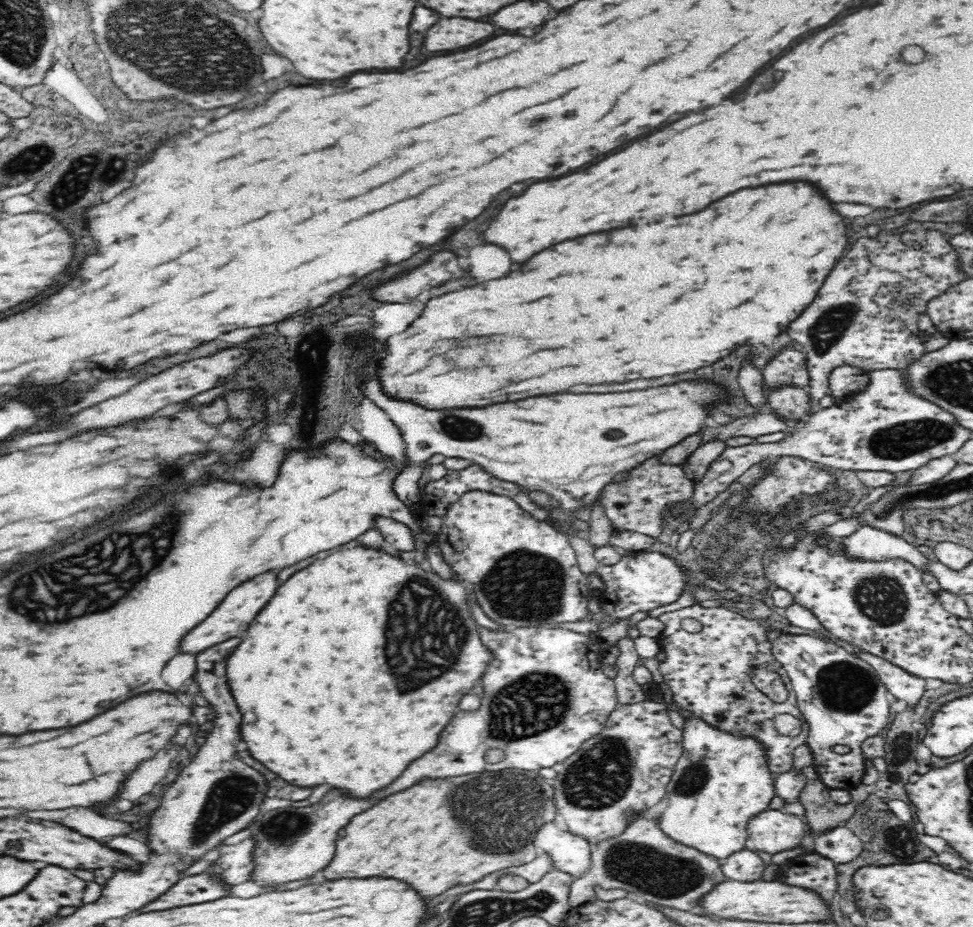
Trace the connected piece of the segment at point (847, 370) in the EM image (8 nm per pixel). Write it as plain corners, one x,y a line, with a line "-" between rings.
848,364
837,366
829,378
831,394
834,395
837,403
862,392
868,383
868,371

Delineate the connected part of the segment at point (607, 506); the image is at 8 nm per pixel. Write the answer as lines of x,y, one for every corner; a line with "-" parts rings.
661,455
652,456
638,464
636,468
626,470
626,476
622,480
613,479
602,490
598,496
598,503
606,513
609,521
616,530
633,530
652,538
658,538
662,528
668,523
664,519
672,508
686,505
693,496
695,482
685,473
684,462
682,464
666,464
661,460

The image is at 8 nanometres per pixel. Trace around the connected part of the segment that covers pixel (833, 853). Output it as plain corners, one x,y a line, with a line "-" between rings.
841,824
832,830
820,833
814,838
815,851
832,860
837,865
852,862
863,850
858,835
847,824

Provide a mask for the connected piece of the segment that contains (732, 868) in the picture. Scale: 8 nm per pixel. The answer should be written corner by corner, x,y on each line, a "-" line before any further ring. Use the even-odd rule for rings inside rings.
749,846
719,862
719,868
727,879
742,882
758,881
765,866
760,856
752,852

